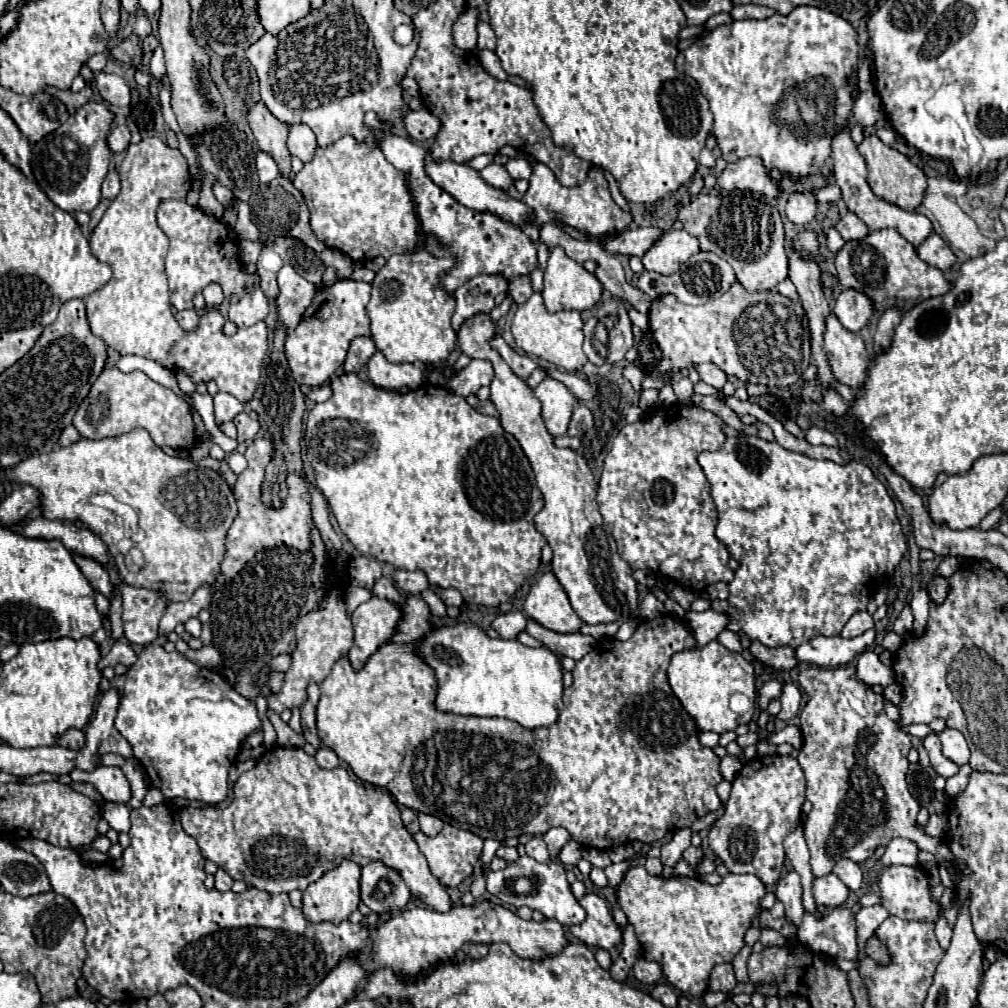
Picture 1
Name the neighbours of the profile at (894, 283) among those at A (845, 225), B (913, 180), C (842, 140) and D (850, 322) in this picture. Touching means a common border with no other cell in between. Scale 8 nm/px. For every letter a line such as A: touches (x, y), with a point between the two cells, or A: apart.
A: touches (859, 239)
B: apart
C: touches (898, 233)
D: touches (864, 295)

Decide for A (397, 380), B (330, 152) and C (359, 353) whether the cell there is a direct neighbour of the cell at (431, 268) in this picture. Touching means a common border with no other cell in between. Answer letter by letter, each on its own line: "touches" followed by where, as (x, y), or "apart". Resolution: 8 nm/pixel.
A: touches (400, 362)
B: touches (399, 252)
C: touches (374, 343)

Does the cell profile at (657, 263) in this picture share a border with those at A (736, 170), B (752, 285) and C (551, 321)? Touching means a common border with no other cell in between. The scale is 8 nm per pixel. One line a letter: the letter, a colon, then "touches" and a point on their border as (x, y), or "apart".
A: apart
B: touches (693, 235)
C: apart

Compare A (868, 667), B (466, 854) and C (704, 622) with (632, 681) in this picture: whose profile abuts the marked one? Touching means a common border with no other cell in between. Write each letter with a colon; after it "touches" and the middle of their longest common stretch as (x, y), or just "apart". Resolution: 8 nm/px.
A: apart
B: touches (465, 829)
C: touches (690, 630)

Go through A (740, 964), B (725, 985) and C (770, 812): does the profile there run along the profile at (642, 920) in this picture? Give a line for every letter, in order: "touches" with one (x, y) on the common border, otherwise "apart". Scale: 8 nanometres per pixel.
A: touches (740, 950)
B: touches (712, 970)
C: touches (751, 874)

